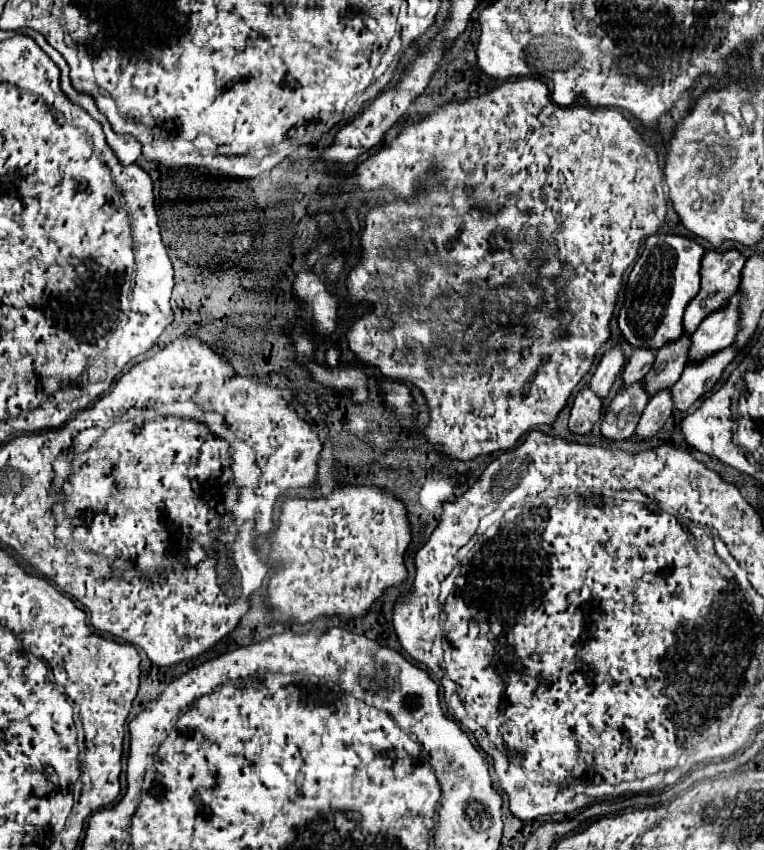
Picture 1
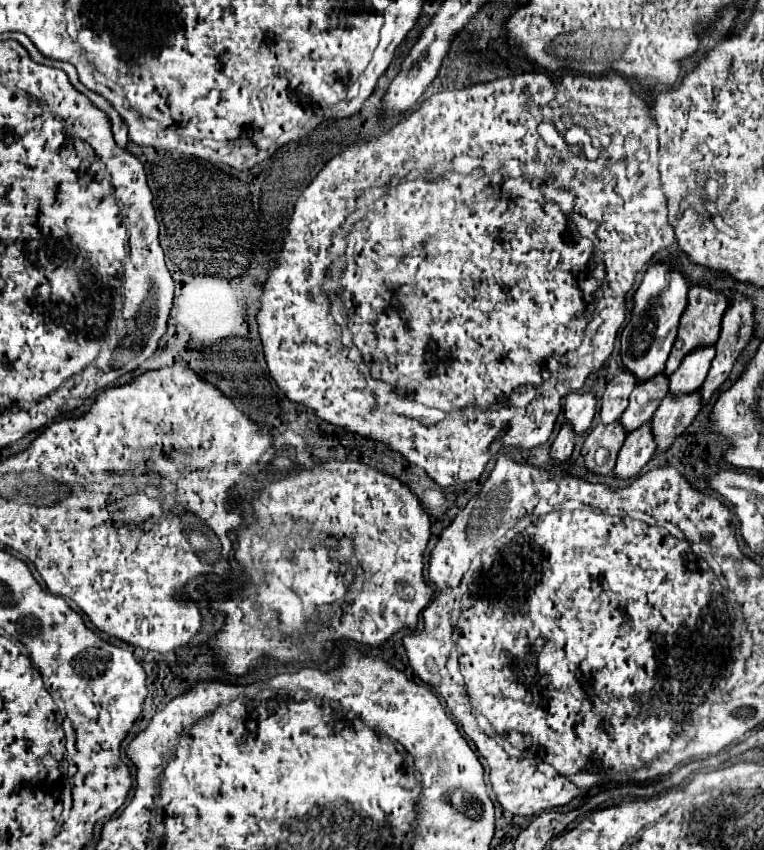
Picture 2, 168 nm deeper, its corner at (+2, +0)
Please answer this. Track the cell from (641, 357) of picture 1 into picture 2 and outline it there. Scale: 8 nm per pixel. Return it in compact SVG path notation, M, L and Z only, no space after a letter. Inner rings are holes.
M620 371L606 387L604 397L602 397L602 405L600 405L600 421L604 425L616 423L624 409L628 407L628 397L634 389L634 381L632 375L628 375L626 371Z

